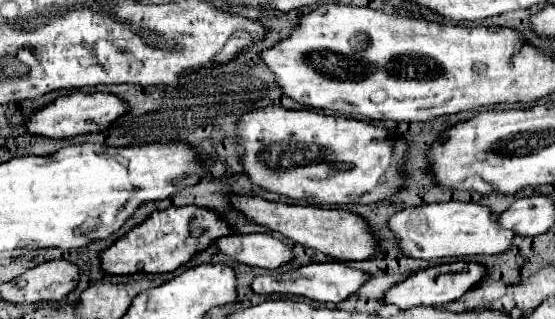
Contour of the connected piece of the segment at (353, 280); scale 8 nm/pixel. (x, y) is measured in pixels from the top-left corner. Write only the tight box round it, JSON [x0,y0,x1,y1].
[252,262,368,302]

